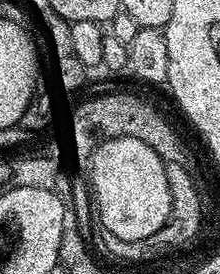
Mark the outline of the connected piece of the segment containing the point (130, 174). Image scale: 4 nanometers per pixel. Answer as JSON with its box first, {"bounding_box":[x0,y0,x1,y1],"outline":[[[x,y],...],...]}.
{"bounding_box":[93,138,171,241],"outline":[[[112,138],[102,142],[93,154],[93,194],[97,197],[97,218],[106,226],[107,232],[125,241],[142,241],[163,229],[171,212],[171,188],[167,184],[165,161],[143,140],[134,138]]]}

